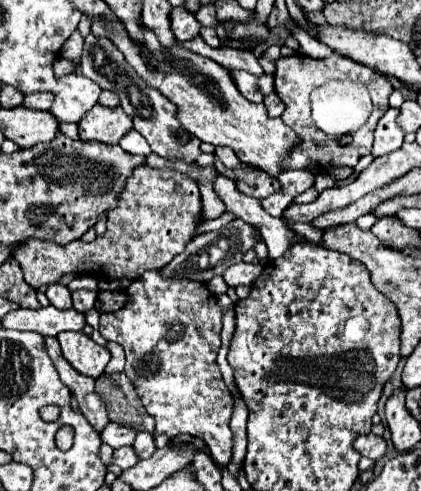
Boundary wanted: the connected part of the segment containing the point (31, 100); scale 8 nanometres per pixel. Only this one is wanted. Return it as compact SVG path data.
M46 91L44 93L32 93L32 95L24 97L24 107L28 107L28 109L44 111L44 109L50 109L52 103L54 103L54 93L46 93Z

